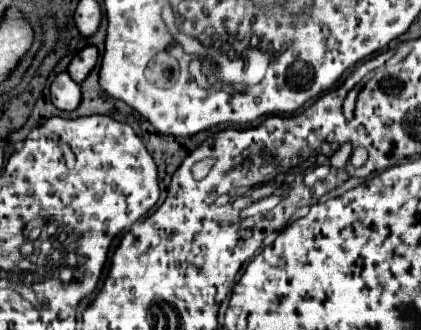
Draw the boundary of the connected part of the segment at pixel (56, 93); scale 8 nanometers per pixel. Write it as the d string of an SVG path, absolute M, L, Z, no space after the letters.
M60 73L54 79L54 83L50 87L50 95L52 95L52 103L62 111L78 109L80 99L82 99L80 85L68 73Z

